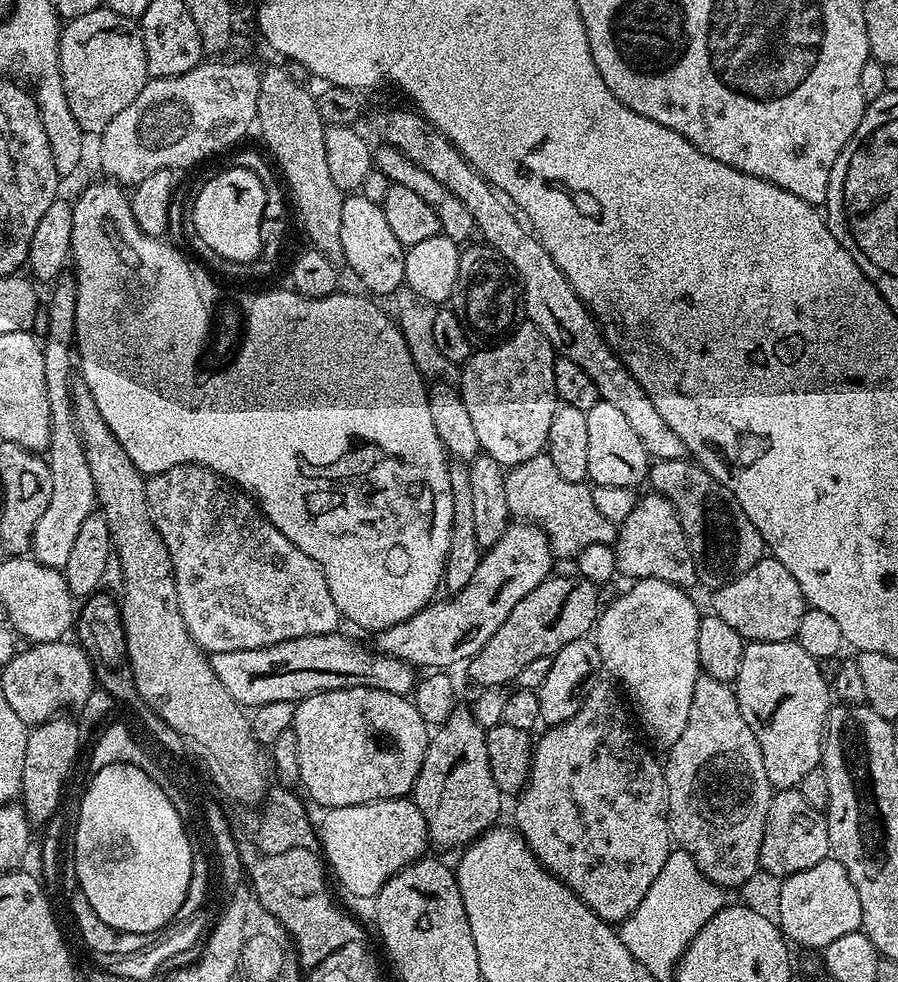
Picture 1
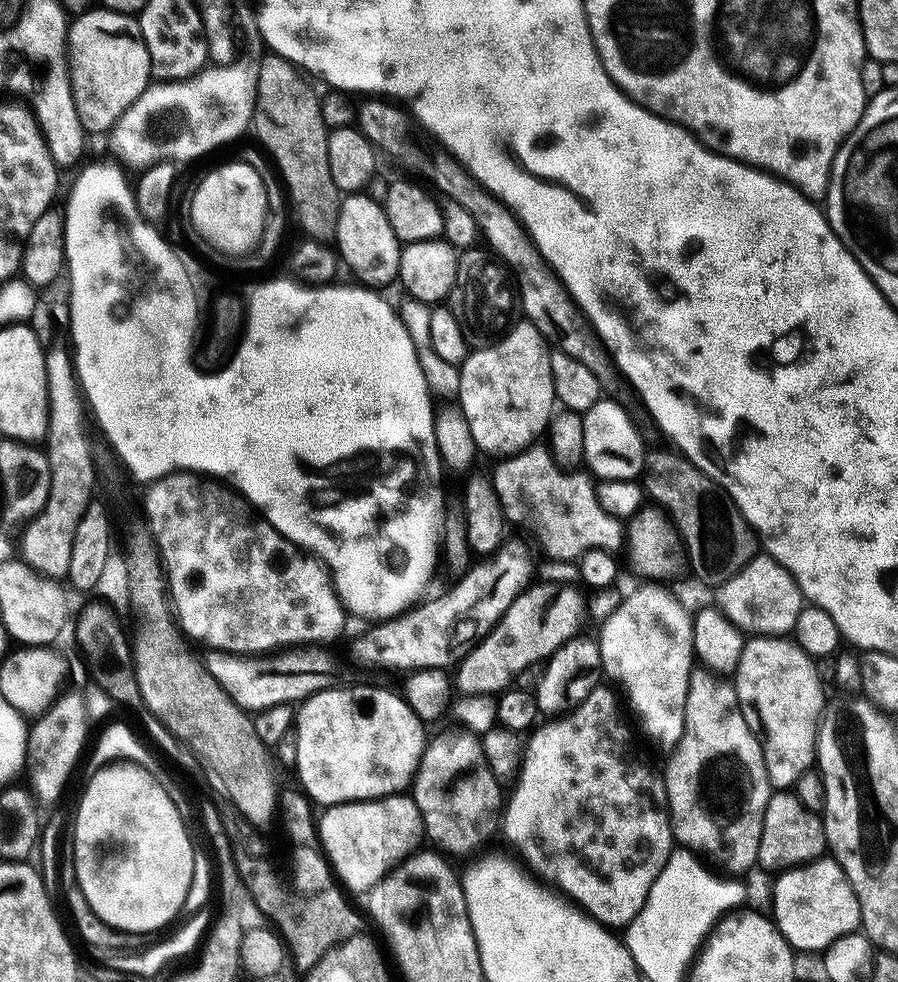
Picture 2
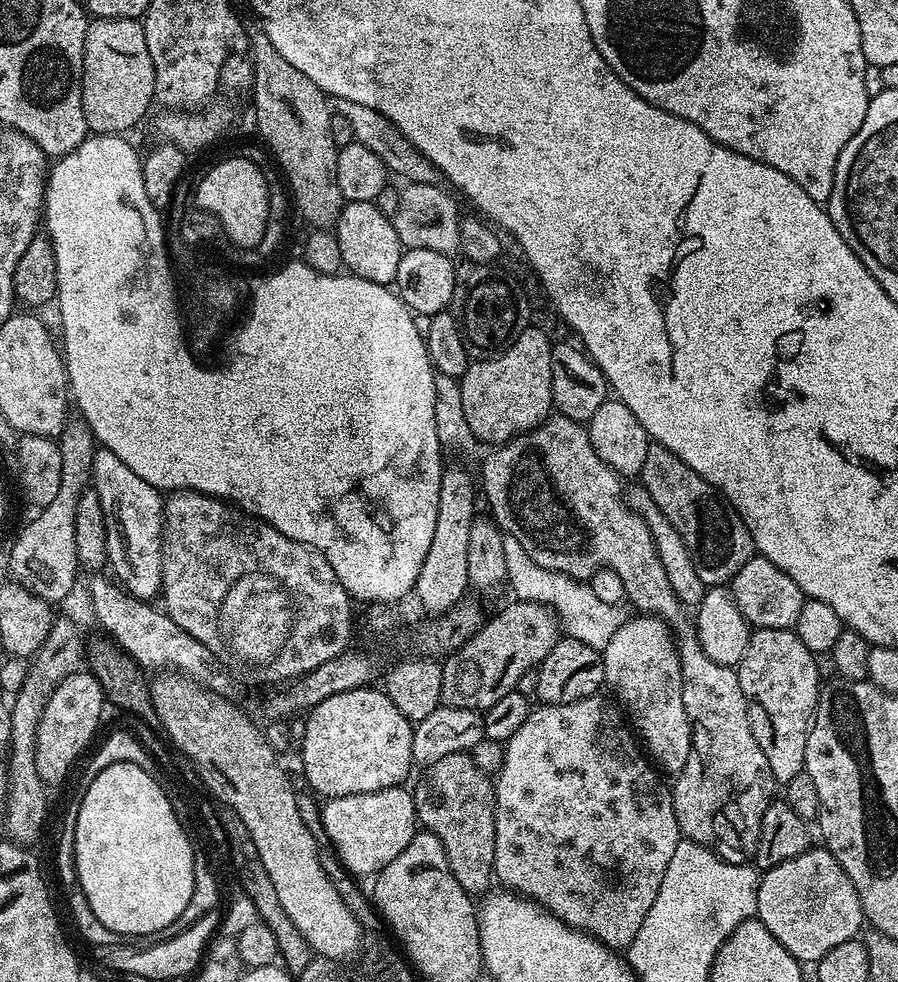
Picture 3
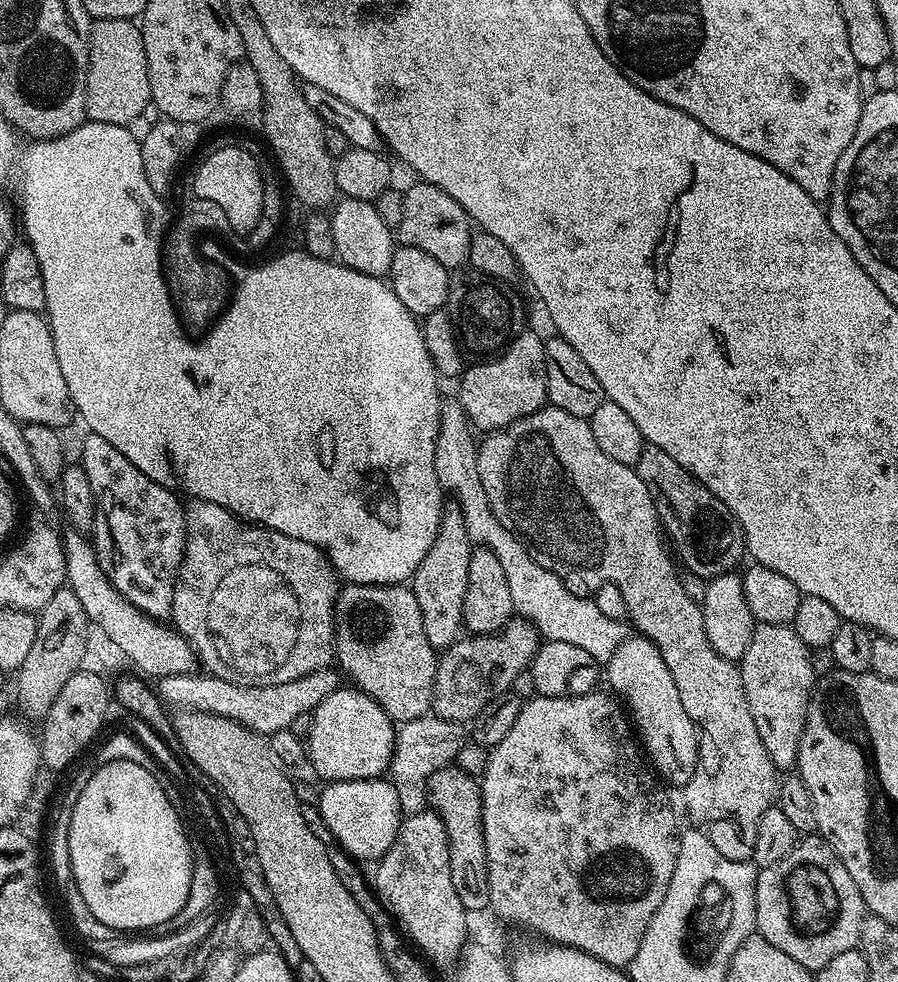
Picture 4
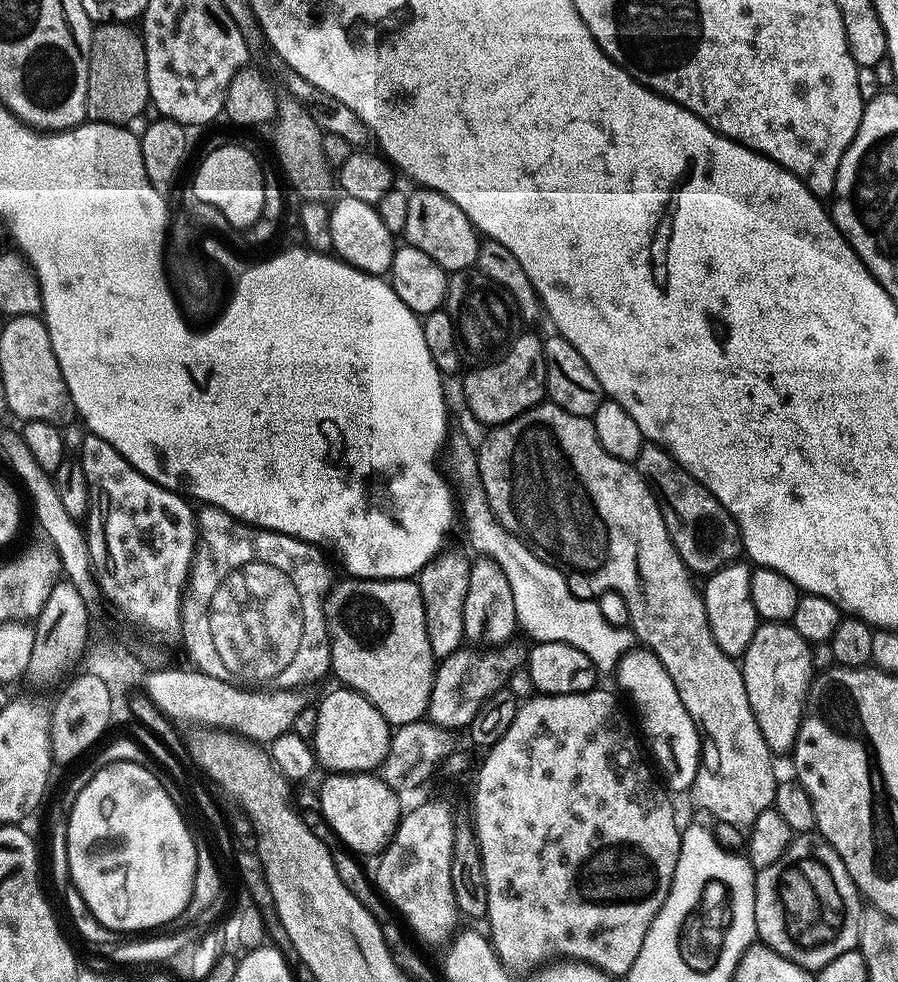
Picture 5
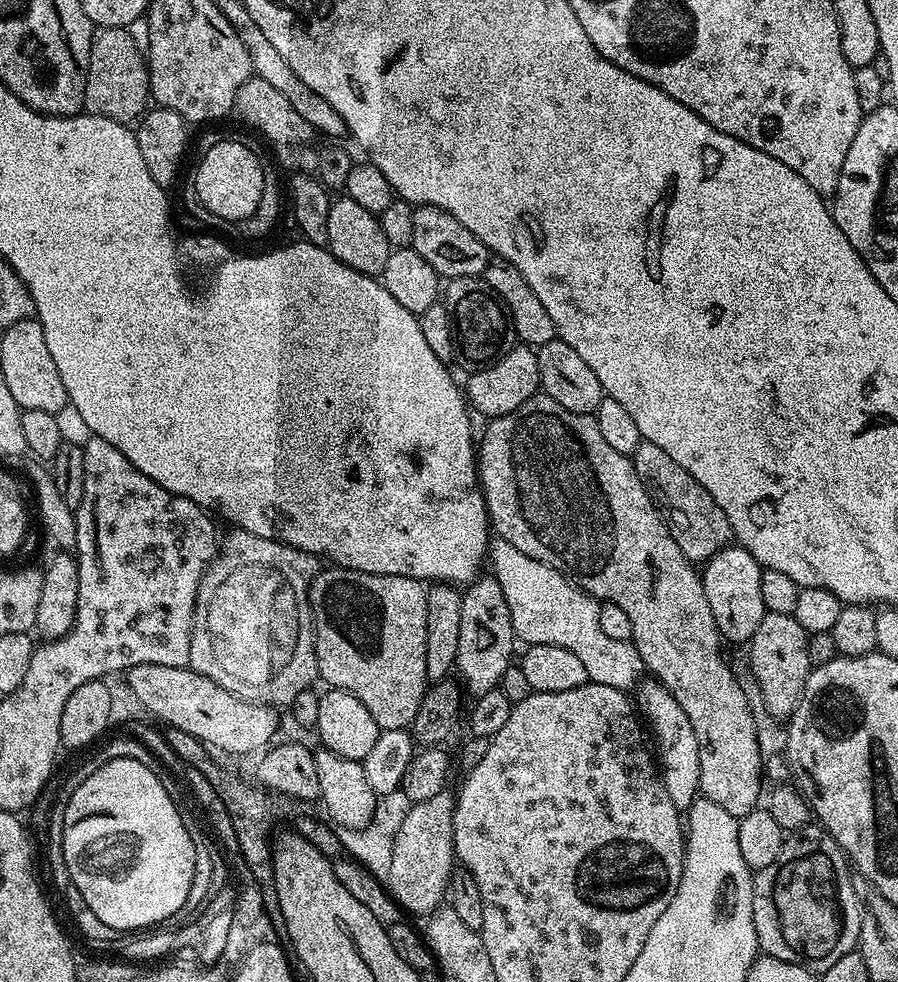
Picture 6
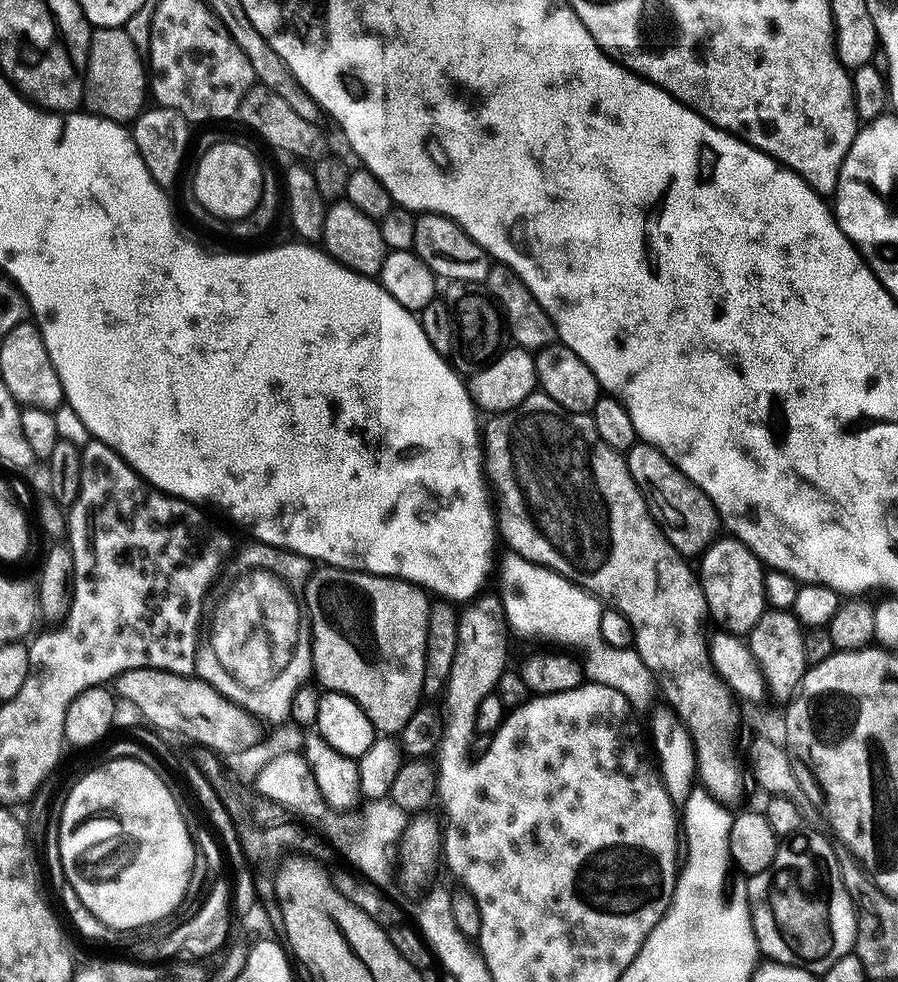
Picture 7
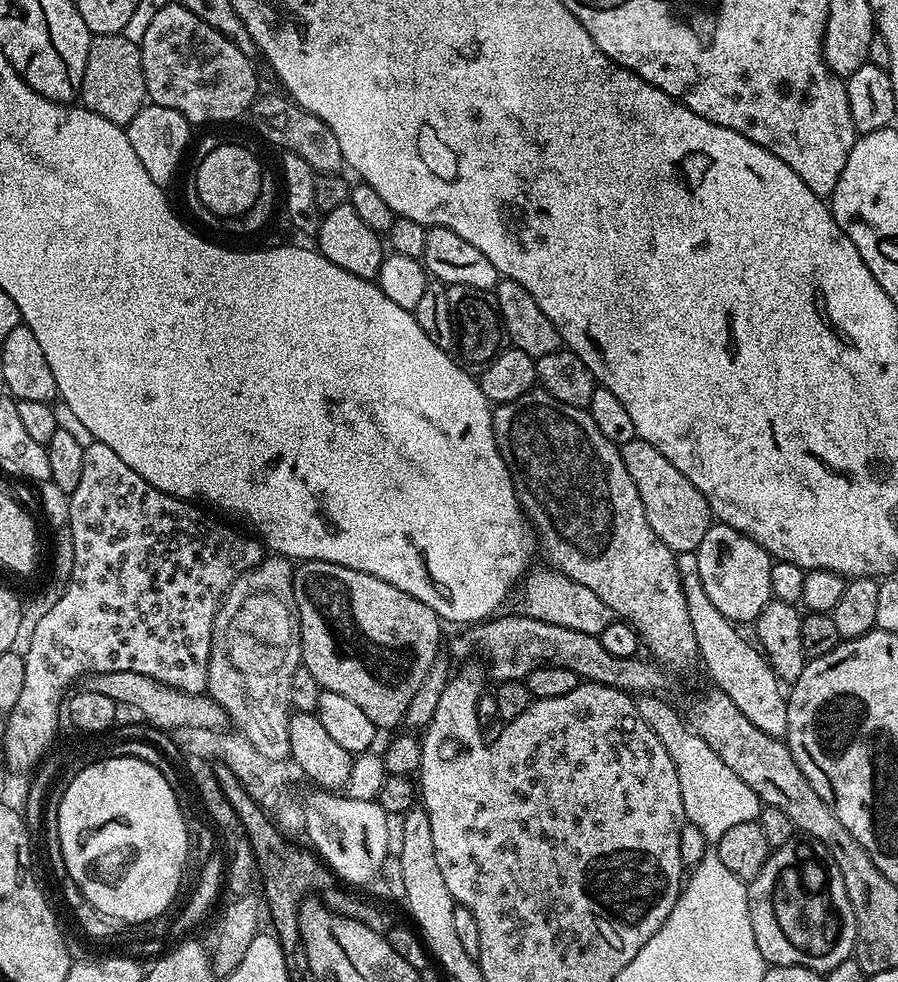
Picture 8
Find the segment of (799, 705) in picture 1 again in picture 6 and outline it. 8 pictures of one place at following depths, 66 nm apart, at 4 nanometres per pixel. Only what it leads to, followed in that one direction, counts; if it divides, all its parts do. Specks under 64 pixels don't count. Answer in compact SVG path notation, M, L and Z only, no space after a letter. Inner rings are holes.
M765 611L758 630L754 630L750 641L752 648L752 676L760 687L760 700L772 716L787 718L798 706L802 690L812 671L812 663L806 654L809 633L798 626L792 614L774 614Z

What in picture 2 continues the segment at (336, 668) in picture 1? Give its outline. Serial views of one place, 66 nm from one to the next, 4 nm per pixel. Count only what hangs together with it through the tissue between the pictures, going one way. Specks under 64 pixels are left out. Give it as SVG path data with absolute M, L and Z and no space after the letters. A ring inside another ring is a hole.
M308 648L289 652L292 653L280 660L280 672L263 672L259 662L256 661L259 659L245 658L240 654L215 650L205 651L202 663L205 670L218 682L218 686L226 690L228 697L238 707L249 714L255 714L279 704L295 705L297 702L307 700L309 696L313 696L323 688L329 687L328 656L324 653L327 651Z

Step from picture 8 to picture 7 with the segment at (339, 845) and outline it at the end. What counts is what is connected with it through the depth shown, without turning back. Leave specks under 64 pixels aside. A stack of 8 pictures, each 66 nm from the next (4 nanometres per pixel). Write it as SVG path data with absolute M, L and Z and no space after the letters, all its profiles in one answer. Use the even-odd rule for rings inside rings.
M299 751L280 752L277 756L272 756L260 768L260 773L256 776L256 788L268 800L273 800L276 804L281 804L288 812L293 812L296 816L301 816L308 824L313 824L316 828L324 828L324 832L329 841L340 840L348 831L352 824L347 820L347 815L341 814L337 809L328 805L324 795L318 790L318 782L306 762L306 758Z

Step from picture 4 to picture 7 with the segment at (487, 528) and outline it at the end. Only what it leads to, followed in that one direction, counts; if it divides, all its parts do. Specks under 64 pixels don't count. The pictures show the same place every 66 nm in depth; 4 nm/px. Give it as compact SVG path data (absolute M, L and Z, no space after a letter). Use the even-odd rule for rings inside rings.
M508 554L504 561L499 561L500 589L498 595L504 607L504 619L508 621L508 627L513 633L522 632L526 636L546 636L550 640L562 640L566 644L577 644L588 651L588 660L583 663L585 677L593 684L605 684L611 688L617 688L621 694L631 702L637 713L643 714L652 708L656 696L658 700L658 681L652 672L642 662L642 658L636 652L635 647L615 648L610 646L600 636L601 601L585 588L566 579L561 572L555 572L545 568L542 564L535 564L526 558L515 554Z

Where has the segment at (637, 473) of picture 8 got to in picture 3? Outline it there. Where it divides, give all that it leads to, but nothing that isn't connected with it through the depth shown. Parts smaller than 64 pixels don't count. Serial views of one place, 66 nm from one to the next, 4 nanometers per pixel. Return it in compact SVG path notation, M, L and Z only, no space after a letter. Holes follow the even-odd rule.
M655 442L649 443L646 462L642 462L638 480L681 536L694 571L706 586L727 585L736 577L738 570L750 562L756 552L756 544L742 517L712 485L690 470L690 466L686 466L686 462L679 460L673 452Z

